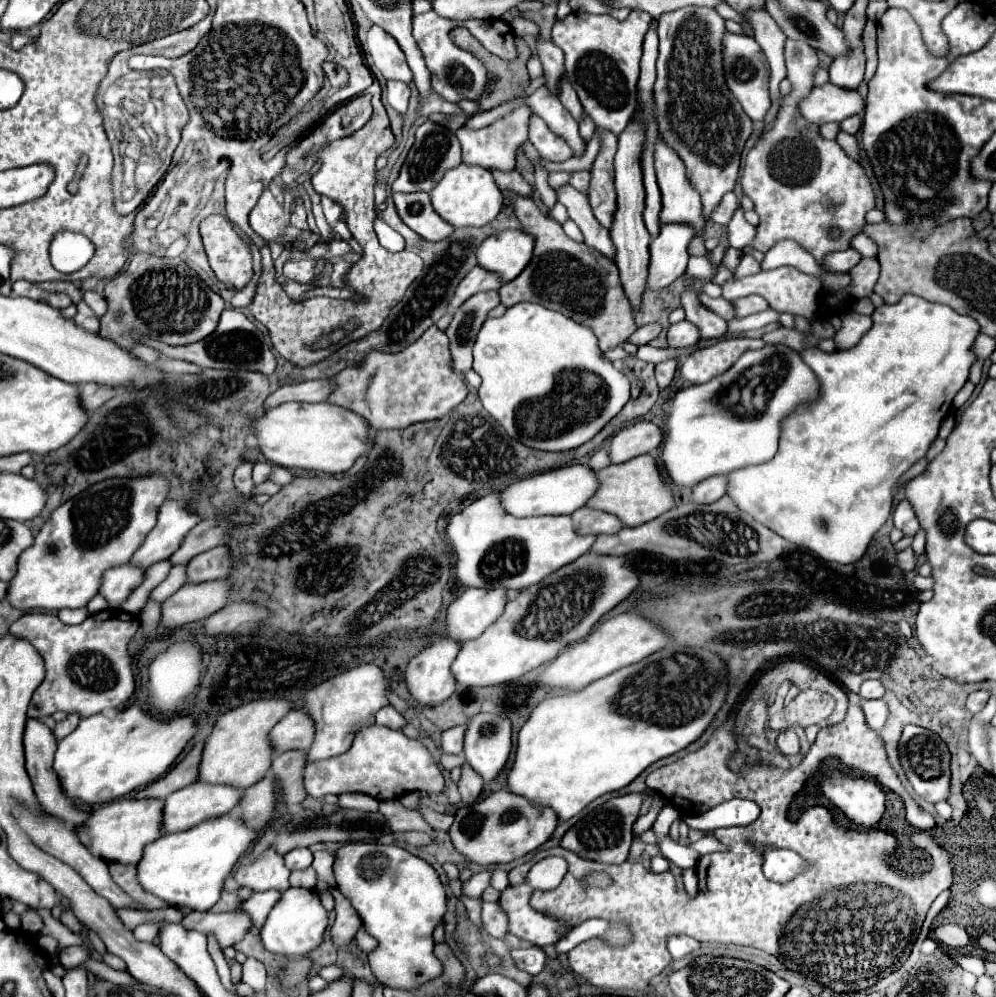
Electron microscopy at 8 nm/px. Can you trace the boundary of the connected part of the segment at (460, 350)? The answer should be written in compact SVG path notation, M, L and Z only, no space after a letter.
M484 291L472 295L456 313L446 329L450 337L450 351L454 357L454 367L462 373L472 367L472 345L482 323L488 317L488 311L500 305L498 291Z

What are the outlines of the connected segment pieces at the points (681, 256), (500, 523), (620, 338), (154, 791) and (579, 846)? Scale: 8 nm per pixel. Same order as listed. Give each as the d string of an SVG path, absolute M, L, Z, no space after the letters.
M666 223L660 235L650 243L650 273L648 289L662 289L674 283L688 265L688 245L696 235L690 223Z
M498 491L476 499L460 513L456 513L446 529L448 541L454 549L456 581L464 587L508 587L524 589L542 581L548 573L576 561L576 557L590 551L596 535L580 535L574 531L572 517L544 515L544 517L514 517L504 511Z
M502 191L504 197L508 197L508 201L512 203L514 215L518 217L522 231L532 235L536 239L534 245L534 255L528 263L528 267L520 273L520 277L516 277L516 281L504 283L500 287L500 297L502 297L502 305L512 307L516 303L522 301L530 301L530 303L538 303L546 309L558 311L570 319L574 319L580 325L586 325L594 331L594 335L600 341L600 349L608 351L614 349L618 345L624 345L628 341L628 337L636 331L636 323L634 323L634 313L628 305L628 299L624 297L622 285L620 285L620 277L618 277L618 269L614 261L608 261L606 257L600 257L600 253L588 249L584 243L574 243L570 237L566 237L566 233L562 233L562 227L558 221L554 221L552 217L542 215L542 211L534 205L534 201L526 195L516 195L512 191Z
M196 743L192 747L192 751L176 767L172 767L162 779L158 779L152 785L138 791L136 799L148 799L148 797L166 799L170 793L174 793L174 791L178 791L190 783L196 783L200 759L202 759L202 749L204 749L204 743Z
M630 793L630 795L622 795L606 801L604 805L590 811L584 819L580 819L574 827L566 831L566 835L562 837L562 847L576 849L576 855L590 861L624 863L632 845L632 825L639 817L642 803L643 795L638 793Z

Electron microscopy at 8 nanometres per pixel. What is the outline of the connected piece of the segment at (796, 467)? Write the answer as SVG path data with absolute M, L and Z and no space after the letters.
M904 295L902 301L898 301L896 305L882 305L874 311L872 329L852 349L836 351L836 353L824 353L818 347L804 349L800 353L802 359L810 365L810 369L818 375L818 379L822 383L822 391L820 391L818 401L800 407L796 413L792 413L784 421L782 439L780 439L780 447L778 447L776 457L772 457L766 463L750 465L750 467L738 469L738 471L728 475L728 495L736 501L736 505L740 505L740 509L744 509L746 513L752 513L752 517L756 517L758 521L764 521L764 525L768 525L772 531L780 533L780 537L784 537L786 541L800 545L800 547L806 547L810 551L816 551L816 555L822 557L824 561L856 563L864 555L874 533L884 525L884 521L890 515L894 485L918 459L922 459L926 455L930 443L938 437L938 429L940 429L942 419L946 417L946 409L950 407L952 395L968 381L970 367L976 361L972 345L974 345L978 333L980 333L980 325L976 325L976 321L972 317L960 315L942 303L930 303L930 301L924 301L922 297L916 297L916 295Z

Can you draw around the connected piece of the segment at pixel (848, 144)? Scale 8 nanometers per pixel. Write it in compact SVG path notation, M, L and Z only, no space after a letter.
M838 131L840 135L836 137L836 141L842 145L842 149L852 157L852 159L860 159L860 155L858 155L858 143L856 143L856 139L854 139L854 135L848 135L848 133L842 133L842 131Z

